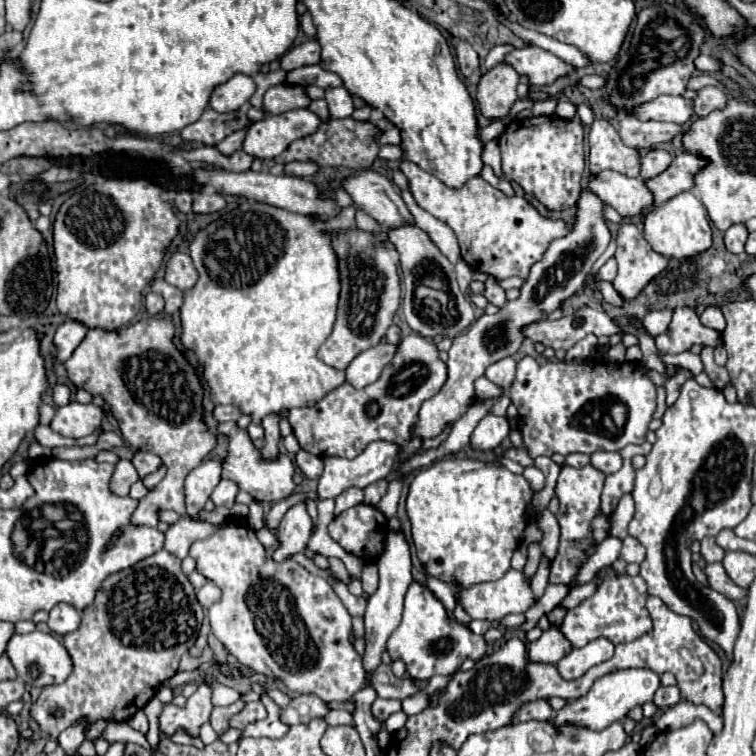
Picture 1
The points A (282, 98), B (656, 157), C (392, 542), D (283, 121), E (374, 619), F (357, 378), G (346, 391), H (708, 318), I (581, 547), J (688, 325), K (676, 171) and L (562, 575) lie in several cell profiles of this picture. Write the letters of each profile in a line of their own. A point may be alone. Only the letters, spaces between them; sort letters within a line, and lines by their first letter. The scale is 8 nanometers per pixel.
A
B
C E
D
F
G
H
I L
J
K

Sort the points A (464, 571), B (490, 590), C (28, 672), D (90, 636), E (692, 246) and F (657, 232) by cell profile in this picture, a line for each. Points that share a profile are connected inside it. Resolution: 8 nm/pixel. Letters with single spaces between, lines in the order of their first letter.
A
B
C
D
E F

